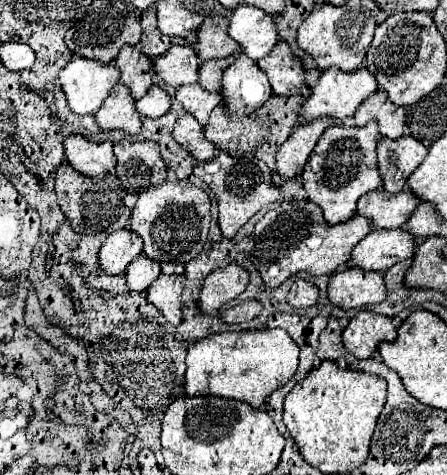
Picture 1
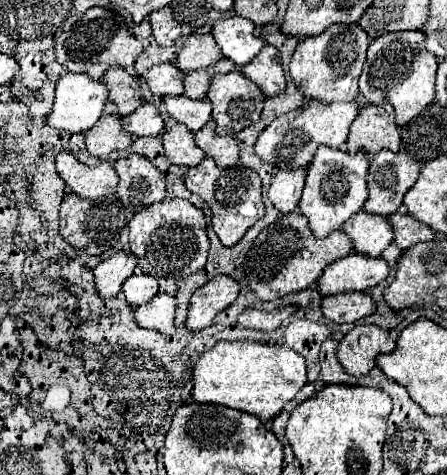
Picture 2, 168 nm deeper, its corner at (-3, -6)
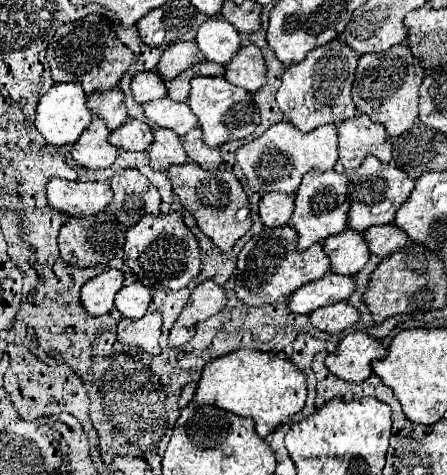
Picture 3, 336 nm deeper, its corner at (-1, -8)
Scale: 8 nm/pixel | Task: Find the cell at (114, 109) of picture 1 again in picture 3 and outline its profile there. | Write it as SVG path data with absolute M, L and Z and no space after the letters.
M94 118L90 122L90 128L76 140L72 148L72 160L78 166L90 168L90 170L102 170L114 164L118 150L108 144L108 128L102 120Z

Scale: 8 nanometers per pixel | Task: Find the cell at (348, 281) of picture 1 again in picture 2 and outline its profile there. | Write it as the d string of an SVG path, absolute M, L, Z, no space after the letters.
M348 292L348 294L332 294L332 298L322 298L322 312L328 320L344 324L356 322L364 316L370 316L376 310L376 302L366 292Z

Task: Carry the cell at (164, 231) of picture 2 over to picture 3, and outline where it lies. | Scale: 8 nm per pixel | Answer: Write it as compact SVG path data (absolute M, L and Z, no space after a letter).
M172 212L160 216L144 216L126 232L124 264L148 288L182 290L200 272L200 248L180 214Z

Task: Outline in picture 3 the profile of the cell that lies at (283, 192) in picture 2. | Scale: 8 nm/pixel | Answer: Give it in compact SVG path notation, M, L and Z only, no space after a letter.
M266 194L260 200L260 222L268 228L278 228L278 226L286 226L290 222L294 210L294 196L290 194Z

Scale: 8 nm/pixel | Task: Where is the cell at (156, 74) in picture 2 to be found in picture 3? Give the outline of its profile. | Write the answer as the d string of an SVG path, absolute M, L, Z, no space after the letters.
M152 72L134 74L130 88L132 88L132 96L138 104L166 96L166 84L162 80L158 80L158 74L152 74Z

